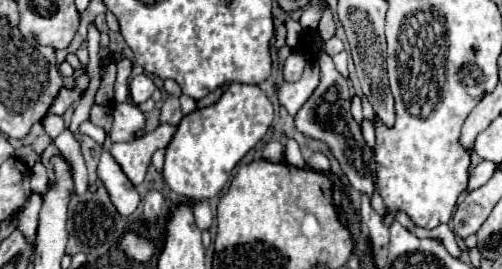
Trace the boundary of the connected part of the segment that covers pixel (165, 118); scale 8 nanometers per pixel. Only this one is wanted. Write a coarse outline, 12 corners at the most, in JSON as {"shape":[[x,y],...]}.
{"shape":[[167,97],[159,121],[177,125],[183,119],[177,97]]}

